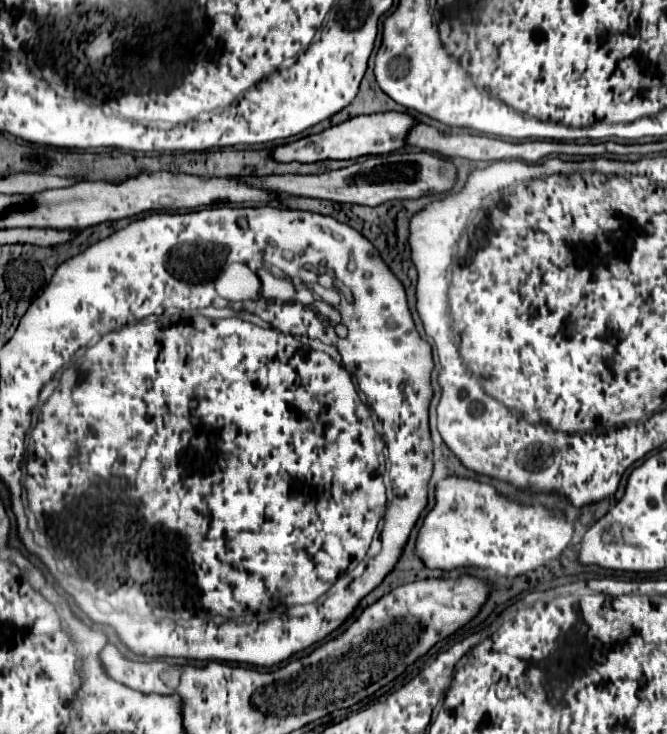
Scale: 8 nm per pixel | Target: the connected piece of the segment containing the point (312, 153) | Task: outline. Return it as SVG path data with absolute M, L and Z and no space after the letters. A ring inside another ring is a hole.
M374 113L374 115L358 115L352 117L340 125L334 125L322 133L302 137L294 143L272 147L270 153L276 161L298 161L298 163L312 163L312 161L324 161L324 159L356 159L362 155L386 155L400 147L404 147L404 139L408 129L416 121L406 113Z

